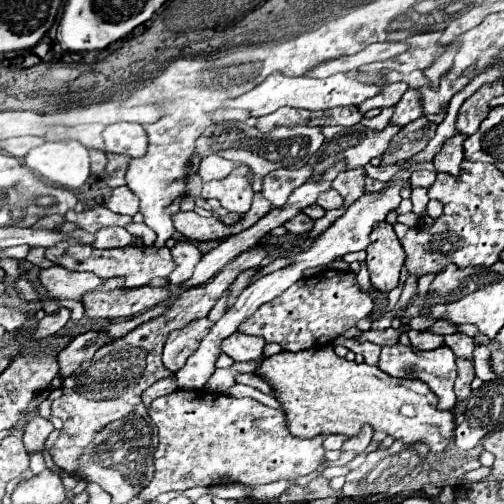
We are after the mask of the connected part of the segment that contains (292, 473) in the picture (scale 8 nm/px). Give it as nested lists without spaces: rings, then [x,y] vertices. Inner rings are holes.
[[[178,389],[170,395],[158,397],[150,403],[148,415],[158,427],[158,447],[154,451],[154,477],[152,481],[138,493],[140,499],[152,501],[160,493],[168,491],[186,491],[198,485],[266,485],[280,479],[296,479],[302,475],[310,475],[324,461],[324,435],[316,435],[312,439],[296,439],[290,437],[288,427],[284,423],[284,413],[278,409],[270,409],[256,399],[234,399],[220,393],[206,391],[184,391]]]

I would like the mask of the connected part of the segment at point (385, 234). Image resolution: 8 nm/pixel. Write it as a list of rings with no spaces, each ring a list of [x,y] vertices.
[[[380,221],[372,233],[372,245],[366,249],[370,281],[378,291],[392,291],[398,285],[404,267],[404,249],[390,223]]]

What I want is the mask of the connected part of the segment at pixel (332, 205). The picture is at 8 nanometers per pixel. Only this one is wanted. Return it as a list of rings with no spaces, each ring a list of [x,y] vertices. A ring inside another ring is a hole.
[[[328,189],[326,193],[322,193],[320,197],[318,197],[318,205],[324,209],[324,211],[330,211],[330,209],[338,209],[340,205],[342,205],[342,197],[340,197],[340,193],[338,191],[334,191],[334,189]]]

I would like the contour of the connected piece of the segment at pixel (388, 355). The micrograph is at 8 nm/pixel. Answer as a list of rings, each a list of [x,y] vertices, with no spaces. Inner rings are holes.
[[[390,345],[382,347],[380,359],[376,363],[384,373],[392,377],[412,377],[418,381],[424,381],[436,395],[438,405],[444,411],[452,411],[456,407],[456,395],[454,395],[454,379],[456,379],[456,357],[448,345],[440,345],[432,351],[420,351],[412,345]]]

